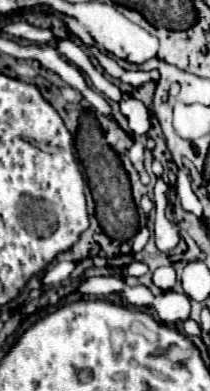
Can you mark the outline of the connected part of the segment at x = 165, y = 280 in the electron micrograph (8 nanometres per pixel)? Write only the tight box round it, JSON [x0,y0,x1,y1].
[153,265,176,291]

